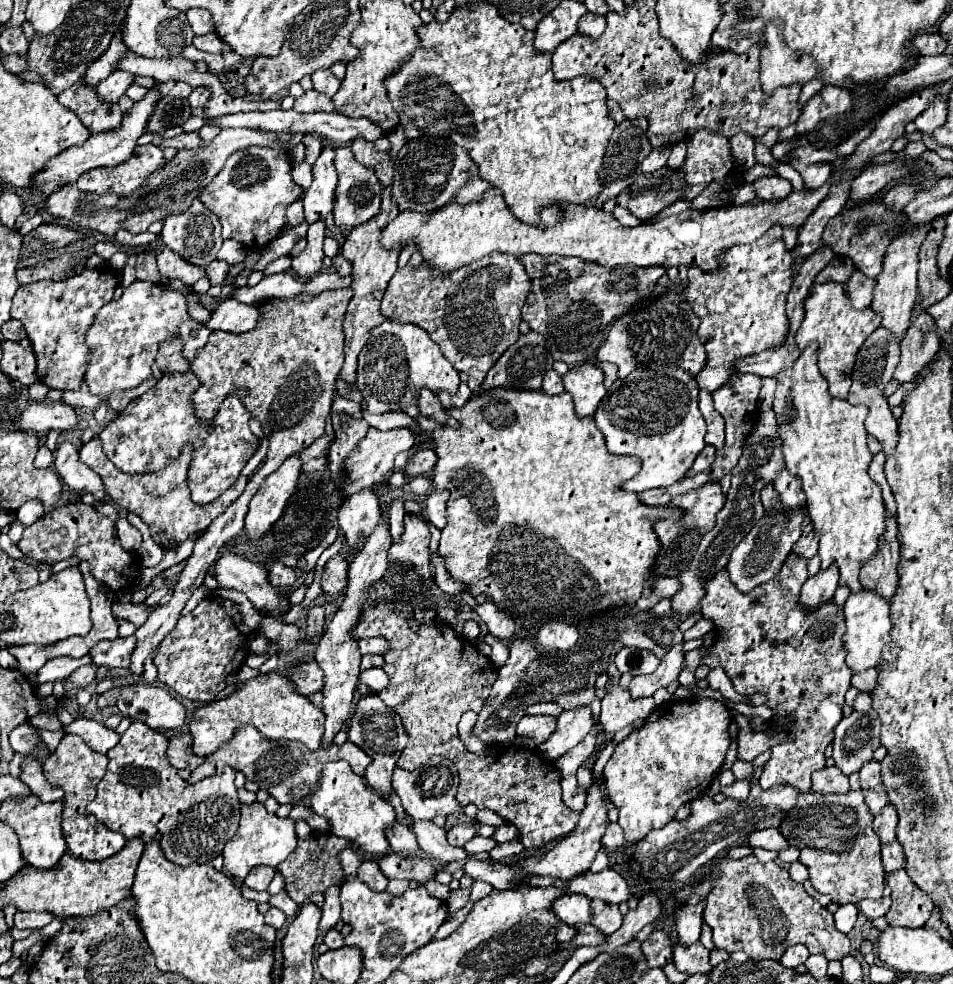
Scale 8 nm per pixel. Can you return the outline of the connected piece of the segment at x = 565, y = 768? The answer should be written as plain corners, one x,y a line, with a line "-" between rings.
594,724
594,728
588,732
588,736
586,736
576,748
572,748
572,750
568,750
564,756
560,756
560,760
557,760
555,765
562,776
574,774
574,772
584,764
584,760
588,760
588,756
590,756
590,754
594,752
594,748
596,748
598,734
600,734
598,724

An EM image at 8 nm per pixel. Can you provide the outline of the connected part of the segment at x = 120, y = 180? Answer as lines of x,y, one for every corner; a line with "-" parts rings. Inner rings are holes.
154,144
146,146
136,146
132,156
118,164
118,166
102,166
102,168
92,168
84,172
76,186
82,192
90,194
116,194
116,196
130,196
140,184
156,170
164,168
166,160
162,156
162,150

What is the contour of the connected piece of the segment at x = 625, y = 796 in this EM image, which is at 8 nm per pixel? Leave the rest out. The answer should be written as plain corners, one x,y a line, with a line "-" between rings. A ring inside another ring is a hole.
690,698
684,702
664,702
646,718
644,726
628,734
622,742
616,744
612,758
604,766
604,780
610,800
618,811
618,824
624,830
624,840
634,844
642,840
650,830
664,828
676,814
682,804
692,802
696,796
702,796
714,772
722,766
726,750
730,746
728,736
730,712
728,708
712,698

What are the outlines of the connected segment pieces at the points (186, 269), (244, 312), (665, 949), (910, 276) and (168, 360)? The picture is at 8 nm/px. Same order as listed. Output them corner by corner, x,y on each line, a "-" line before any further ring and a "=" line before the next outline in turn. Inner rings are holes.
164,248
158,256
158,270
162,276
166,278
178,278
182,280
186,286
192,286
196,280
202,278
202,268
200,266
192,266
186,260
182,260
180,256
176,256
172,250
=
226,298
212,312
208,328
240,334
240,332
254,330
258,326
260,318
262,318
260,306
256,306
256,304
244,304
244,302
238,302
236,298
=
654,930
650,938
642,942
642,952
650,968
664,968
672,962
672,940
662,930
=
922,224
920,232
916,236
904,236
900,240
894,240
888,246
888,252
884,256
884,268
882,274
876,278
876,288
874,288
874,300
872,300
872,310
876,314
882,316
882,326
886,330
892,332
892,336
902,342
906,328
908,328
908,320
910,320
910,312
914,308
914,300
916,300
916,272
918,272
918,250
920,244
926,238
926,232
930,230
930,224
=
164,344
156,356
156,364
162,374
186,374
190,362
180,356
180,344

